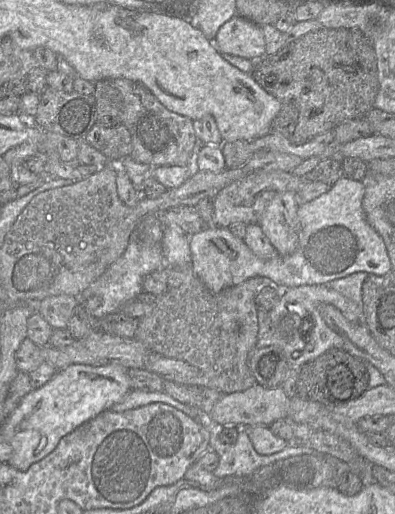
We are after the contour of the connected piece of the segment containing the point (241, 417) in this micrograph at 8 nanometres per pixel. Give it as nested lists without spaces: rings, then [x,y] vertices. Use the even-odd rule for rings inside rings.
[[[258,384],[247,390],[224,394],[209,413],[213,425],[237,427],[267,426],[286,418],[290,399],[281,387],[265,388]]]

